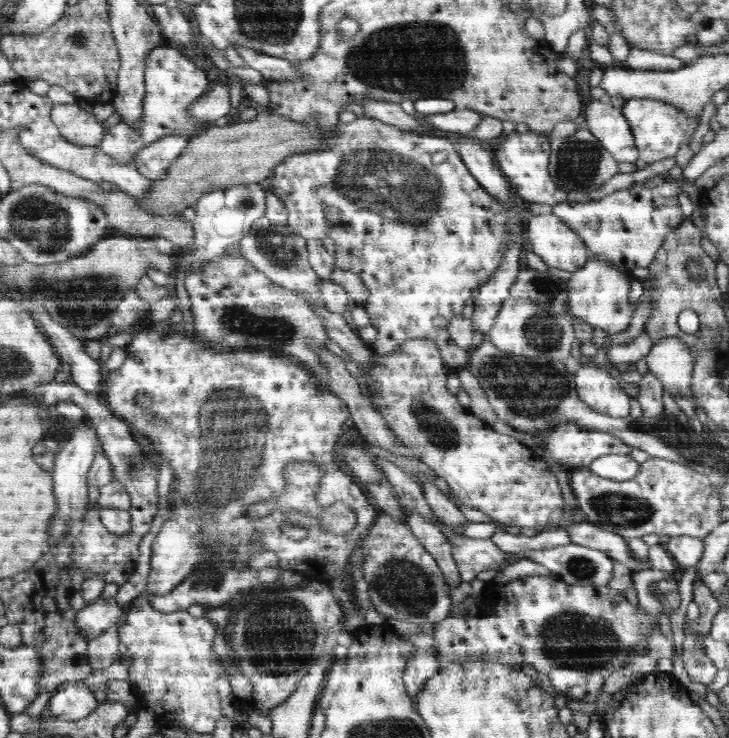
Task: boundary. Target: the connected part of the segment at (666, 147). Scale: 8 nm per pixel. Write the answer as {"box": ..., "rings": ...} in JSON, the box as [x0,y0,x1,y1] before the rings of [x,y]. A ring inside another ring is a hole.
{"box":[621,98,698,164],"rings":[[[642,98],[641,100],[626,100],[621,108],[622,114],[630,124],[630,131],[634,136],[635,148],[638,149],[640,160],[648,164],[664,160],[664,158],[676,157],[682,144],[688,145],[698,128],[698,122],[689,118],[682,110],[672,104]]]}

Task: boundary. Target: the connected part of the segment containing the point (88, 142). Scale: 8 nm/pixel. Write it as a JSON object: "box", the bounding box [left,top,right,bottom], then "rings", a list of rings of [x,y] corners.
{"box":[51,104,106,147],"rings":[[[56,104],[51,112],[60,135],[73,146],[99,147],[106,134],[103,124],[94,114],[79,108],[78,104]]]}

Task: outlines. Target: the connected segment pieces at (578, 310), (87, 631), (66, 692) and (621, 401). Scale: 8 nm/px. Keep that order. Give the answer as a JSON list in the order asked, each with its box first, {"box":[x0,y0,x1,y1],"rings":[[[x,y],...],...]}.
[{"box":[565,257,636,334],"rings":[[[590,257],[582,268],[574,271],[567,281],[567,308],[565,314],[577,318],[594,328],[601,328],[610,334],[618,334],[628,328],[632,320],[632,305],[628,301],[630,282],[636,277],[630,270],[616,270],[605,260]]]},{"box":[76,596,123,642],"rings":[[[98,596],[88,601],[82,612],[76,613],[76,627],[89,642],[121,623],[123,614],[123,608],[120,608],[115,597]]]},{"box":[48,682,100,722],"rings":[[[81,682],[62,685],[51,697],[48,710],[62,722],[86,718],[100,703],[94,692]]]},{"box":[575,360,632,418],"rings":[[[584,360],[575,374],[575,387],[582,402],[599,413],[614,418],[629,415],[632,394],[627,394],[624,386],[593,360]]]}]

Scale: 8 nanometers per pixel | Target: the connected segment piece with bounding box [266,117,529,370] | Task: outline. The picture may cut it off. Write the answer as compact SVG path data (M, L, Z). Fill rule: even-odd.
M365 117L357 118L349 124L338 125L338 132L330 134L328 142L322 148L308 150L308 152L303 153L294 153L286 157L281 163L275 166L266 185L284 202L289 215L287 225L294 234L306 239L330 238L336 245L336 268L351 270L354 274L360 275L362 282L366 285L369 292L368 298L361 305L368 311L370 324L377 330L377 338L370 345L374 352L380 356L388 357L390 354L396 353L408 340L427 338L427 340L434 342L443 363L449 369L461 369L466 365L471 355L471 350L462 349L456 345L456 342L452 340L449 333L448 324L450 324L452 318L462 315L464 304L472 296L475 296L474 292L476 288L480 288L498 268L507 247L507 225L512 220L519 220L521 225L526 227L529 213L516 203L516 196L514 194L510 196L511 200L506 205L502 205L500 201L496 201L470 174L456 145L451 144L450 140L440 138L440 136L420 136L413 133L404 133L394 126L385 124L381 120Z

